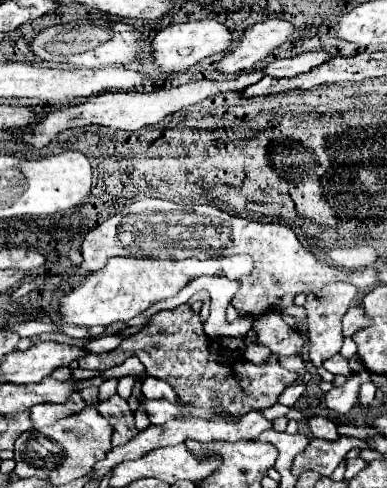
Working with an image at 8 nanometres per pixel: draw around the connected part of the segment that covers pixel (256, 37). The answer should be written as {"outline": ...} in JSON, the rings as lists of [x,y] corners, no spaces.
{"outline":[[[274,17],[268,21],[256,23],[246,29],[238,47],[218,61],[216,69],[222,73],[250,71],[254,69],[256,63],[264,61],[270,53],[274,53],[274,49],[282,47],[292,33],[294,33],[294,25],[286,19]]]}

